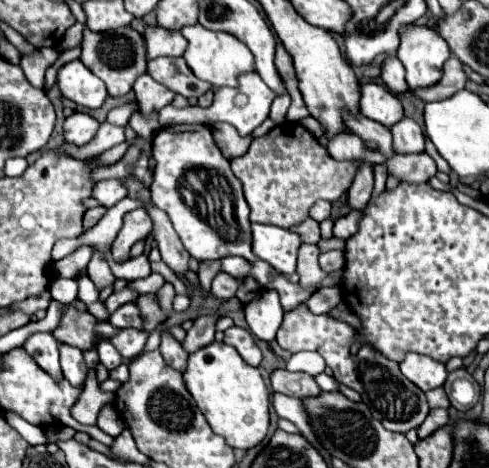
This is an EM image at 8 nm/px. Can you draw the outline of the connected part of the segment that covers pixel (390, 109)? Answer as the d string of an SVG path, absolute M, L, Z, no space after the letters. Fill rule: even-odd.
M362 83L360 87L360 113L386 125L392 127L394 123L398 123L404 113L402 113L402 103L398 101L398 97L394 97L384 85L378 83Z

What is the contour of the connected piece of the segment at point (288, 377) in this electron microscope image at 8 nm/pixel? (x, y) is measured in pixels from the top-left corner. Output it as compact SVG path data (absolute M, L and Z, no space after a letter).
M278 369L272 373L270 377L272 381L272 389L276 393L284 393L290 397L314 397L320 395L320 387L314 381L314 377L306 375L306 373L290 373L286 369Z

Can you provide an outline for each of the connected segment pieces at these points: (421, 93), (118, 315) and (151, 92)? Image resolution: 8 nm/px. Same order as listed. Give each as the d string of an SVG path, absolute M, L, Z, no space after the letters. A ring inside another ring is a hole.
M450 57L444 65L442 81L436 83L434 87L414 91L414 95L418 95L426 103L428 101L442 101L442 99L448 99L450 95L462 91L466 87L466 81L468 81L468 77L464 73L464 65L456 57Z
M126 303L124 307L118 307L118 311L114 311L110 315L110 323L117 329L134 327L138 331L144 331L144 319L140 315L140 309L136 303Z
M144 73L136 79L134 91L136 91L136 101L140 103L142 115L150 115L154 111L160 111L162 107L170 105L176 97L174 91L166 89L164 85L158 85L148 73Z

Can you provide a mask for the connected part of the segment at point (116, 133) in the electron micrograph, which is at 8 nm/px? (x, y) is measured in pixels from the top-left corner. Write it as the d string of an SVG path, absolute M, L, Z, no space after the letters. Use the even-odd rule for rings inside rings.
M102 123L96 137L84 145L84 147L58 147L58 151L74 157L74 159L90 159L94 155L100 155L104 151L108 151L110 147L118 145L124 141L124 127L118 127L118 125L112 125L112 123Z

